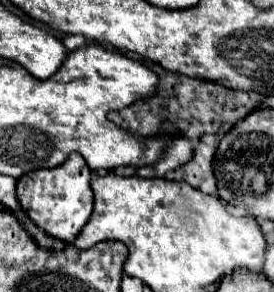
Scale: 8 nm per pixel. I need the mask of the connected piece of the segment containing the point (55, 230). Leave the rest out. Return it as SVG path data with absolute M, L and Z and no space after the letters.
M71 155L67 163L55 169L37 169L29 175L17 179L17 199L25 209L29 219L37 223L47 235L73 245L79 231L87 225L93 213L93 189L91 189L91 169L81 155Z

